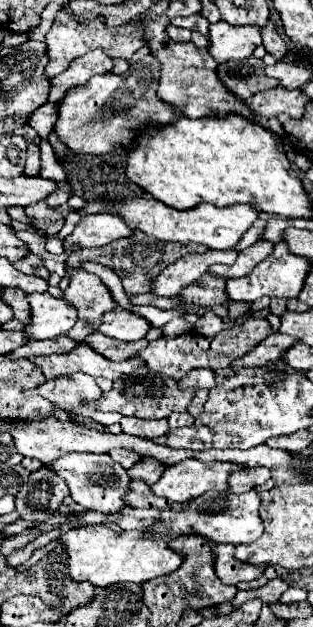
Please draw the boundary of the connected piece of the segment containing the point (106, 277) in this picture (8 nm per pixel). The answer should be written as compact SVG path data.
M83 262L82 268L99 276L107 288L109 288L109 291L117 304L119 304L121 308L129 310L128 296L123 289L121 279L113 272L113 270L102 264L92 262Z

